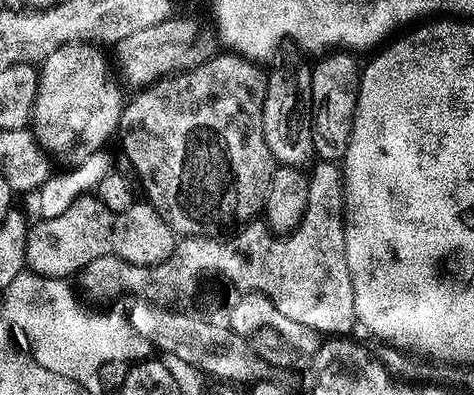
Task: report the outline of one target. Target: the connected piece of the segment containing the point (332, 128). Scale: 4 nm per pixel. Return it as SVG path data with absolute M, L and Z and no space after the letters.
M331 50L314 61L311 70L311 110L309 119L313 130L313 146L315 156L323 162L339 162L347 152L349 138L353 130L353 118L357 110L357 94L359 93L360 61L355 61L350 51Z

